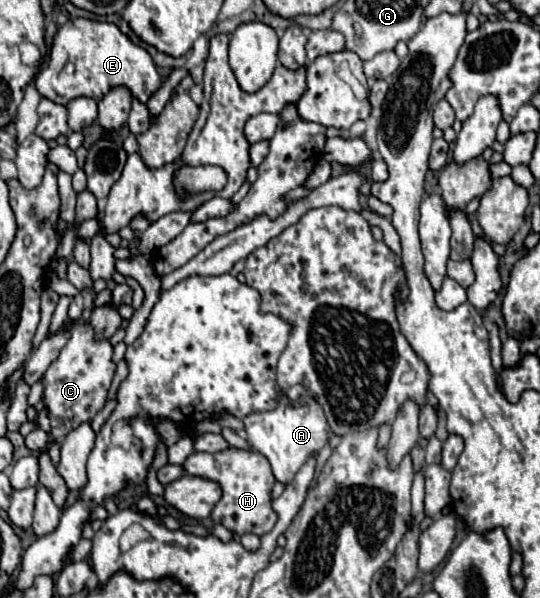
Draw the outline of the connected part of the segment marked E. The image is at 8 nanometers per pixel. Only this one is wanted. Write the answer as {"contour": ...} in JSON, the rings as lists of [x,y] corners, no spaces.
{"contour":[[[75,18],[57,30],[49,64],[39,72],[35,86],[41,96],[55,104],[67,104],[79,96],[101,100],[115,86],[127,88],[133,98],[147,104],[161,88],[161,82],[163,80],[147,50],[133,44],[115,24]]]}

